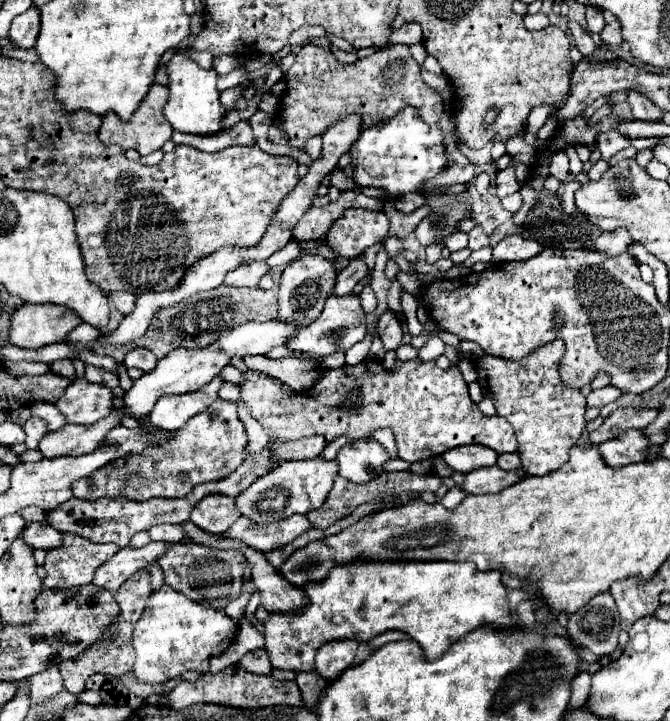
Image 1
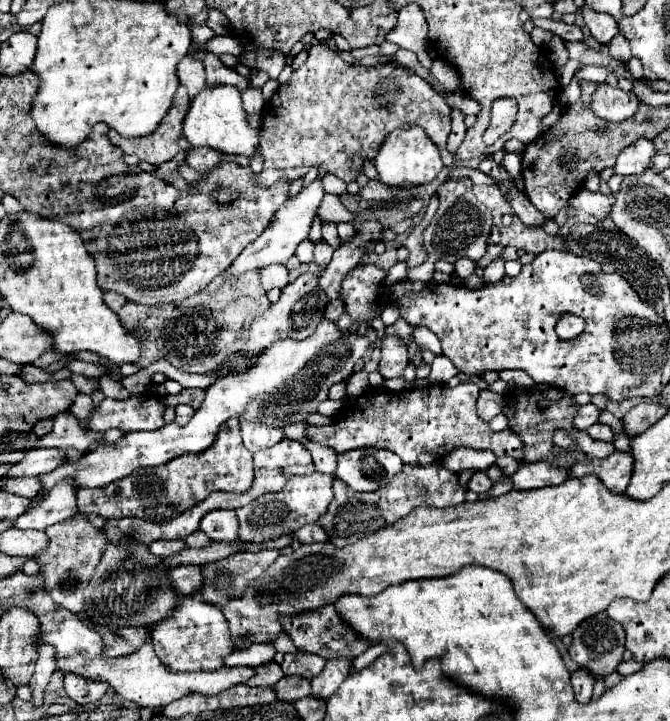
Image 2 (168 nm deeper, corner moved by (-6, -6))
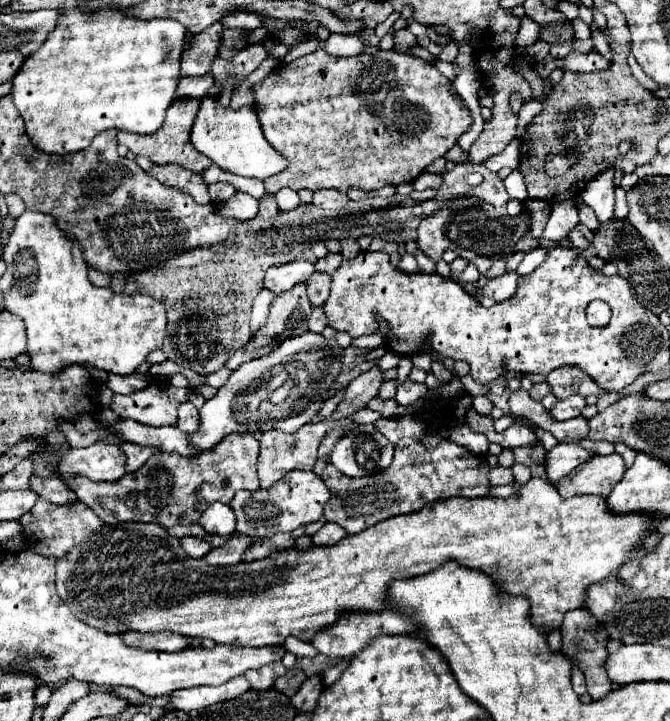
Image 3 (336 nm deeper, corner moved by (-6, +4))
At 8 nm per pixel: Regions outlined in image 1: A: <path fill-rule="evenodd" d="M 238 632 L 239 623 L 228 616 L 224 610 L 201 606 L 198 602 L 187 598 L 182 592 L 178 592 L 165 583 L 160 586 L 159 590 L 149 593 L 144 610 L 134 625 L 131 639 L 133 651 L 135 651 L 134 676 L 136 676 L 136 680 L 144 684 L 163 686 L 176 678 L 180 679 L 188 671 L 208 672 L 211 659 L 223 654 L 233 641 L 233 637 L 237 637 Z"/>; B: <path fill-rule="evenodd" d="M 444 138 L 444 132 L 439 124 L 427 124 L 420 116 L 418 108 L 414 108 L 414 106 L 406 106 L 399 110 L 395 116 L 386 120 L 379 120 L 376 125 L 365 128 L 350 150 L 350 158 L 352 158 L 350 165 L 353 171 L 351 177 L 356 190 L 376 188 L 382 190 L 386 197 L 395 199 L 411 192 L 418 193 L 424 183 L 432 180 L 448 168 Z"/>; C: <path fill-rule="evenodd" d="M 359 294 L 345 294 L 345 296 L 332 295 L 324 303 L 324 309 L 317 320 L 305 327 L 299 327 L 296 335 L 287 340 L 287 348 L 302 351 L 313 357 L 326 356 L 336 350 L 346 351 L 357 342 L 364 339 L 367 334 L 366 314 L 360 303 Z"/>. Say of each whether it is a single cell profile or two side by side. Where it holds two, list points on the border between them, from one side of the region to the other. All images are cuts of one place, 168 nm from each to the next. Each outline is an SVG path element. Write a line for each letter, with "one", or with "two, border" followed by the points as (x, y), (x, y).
A: one
B: one
C: one

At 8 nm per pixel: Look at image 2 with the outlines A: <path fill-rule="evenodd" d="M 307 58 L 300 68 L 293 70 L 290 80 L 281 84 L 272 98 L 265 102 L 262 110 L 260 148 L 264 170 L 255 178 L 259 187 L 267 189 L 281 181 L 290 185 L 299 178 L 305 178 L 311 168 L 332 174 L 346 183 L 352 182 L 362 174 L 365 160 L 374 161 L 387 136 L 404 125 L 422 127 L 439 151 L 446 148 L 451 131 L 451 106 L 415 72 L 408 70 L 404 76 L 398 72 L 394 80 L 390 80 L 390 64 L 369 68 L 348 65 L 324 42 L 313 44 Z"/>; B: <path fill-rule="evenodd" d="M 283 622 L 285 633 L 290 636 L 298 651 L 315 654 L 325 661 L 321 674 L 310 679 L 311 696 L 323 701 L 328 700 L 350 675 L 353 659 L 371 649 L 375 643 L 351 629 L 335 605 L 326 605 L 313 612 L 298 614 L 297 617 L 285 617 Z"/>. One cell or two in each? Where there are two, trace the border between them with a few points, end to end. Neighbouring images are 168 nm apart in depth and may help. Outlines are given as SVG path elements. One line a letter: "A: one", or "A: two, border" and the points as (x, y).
A: one
B: two, border (352, 659), (336, 657), (325, 661)

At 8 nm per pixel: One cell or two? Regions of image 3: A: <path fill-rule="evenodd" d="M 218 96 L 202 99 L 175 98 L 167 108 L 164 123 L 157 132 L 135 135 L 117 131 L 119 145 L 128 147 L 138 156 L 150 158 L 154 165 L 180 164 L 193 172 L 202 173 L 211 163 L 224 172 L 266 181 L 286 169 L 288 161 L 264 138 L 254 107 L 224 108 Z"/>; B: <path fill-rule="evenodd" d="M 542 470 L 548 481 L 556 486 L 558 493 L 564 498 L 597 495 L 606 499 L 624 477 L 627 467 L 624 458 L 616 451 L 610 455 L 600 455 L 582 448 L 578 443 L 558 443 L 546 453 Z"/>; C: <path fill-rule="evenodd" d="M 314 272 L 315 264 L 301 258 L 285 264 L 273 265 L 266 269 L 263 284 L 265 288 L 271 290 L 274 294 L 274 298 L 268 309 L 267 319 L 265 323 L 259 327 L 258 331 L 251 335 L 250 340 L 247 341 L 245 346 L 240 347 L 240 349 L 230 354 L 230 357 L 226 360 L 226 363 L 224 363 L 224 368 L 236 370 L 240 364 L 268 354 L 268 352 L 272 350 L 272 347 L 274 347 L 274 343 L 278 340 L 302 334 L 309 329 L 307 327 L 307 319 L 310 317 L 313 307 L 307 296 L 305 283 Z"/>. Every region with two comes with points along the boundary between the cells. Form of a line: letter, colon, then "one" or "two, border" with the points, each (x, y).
A: two, border (201, 99), (190, 128), (189, 139), (191, 145), (211, 162)
B: two, border (593, 455), (564, 475), (555, 485)
C: two, border (305, 282), (296, 283), (274, 295)

